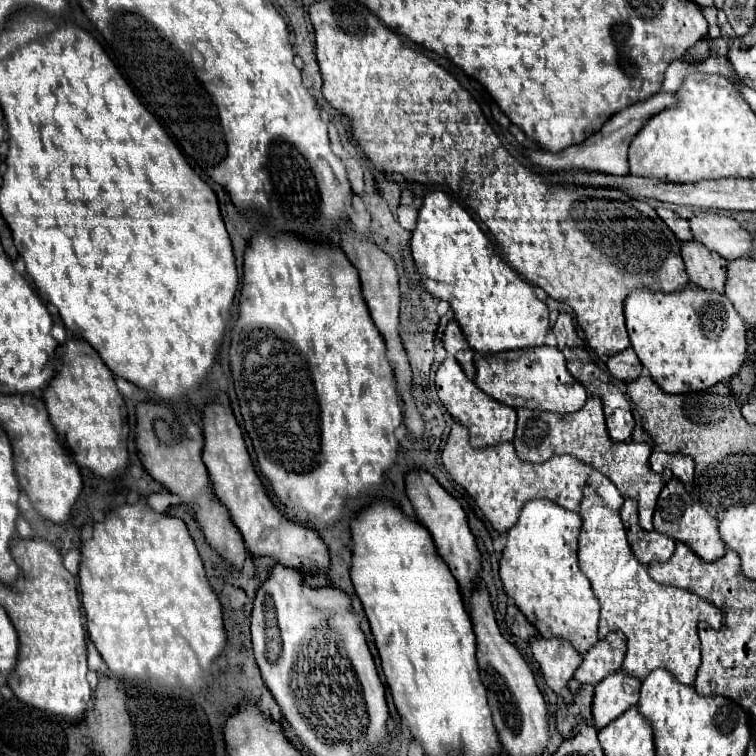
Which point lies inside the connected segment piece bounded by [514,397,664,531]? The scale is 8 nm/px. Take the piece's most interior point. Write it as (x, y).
(539, 435)

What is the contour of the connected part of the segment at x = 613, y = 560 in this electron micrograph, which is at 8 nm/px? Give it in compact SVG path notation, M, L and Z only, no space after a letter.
M588 485L580 503L580 517L582 517L582 531L580 531L580 543L578 543L578 563L580 571L588 577L592 591L596 599L600 601L600 635L606 635L610 631L622 631L628 639L628 651L624 657L624 671L644 679L652 669L664 667L674 677L684 683L692 685L696 679L696 671L700 667L700 639L698 639L698 623L706 621L708 625L722 625L722 611L714 607L712 603L706 603L700 595L692 595L686 589L660 585L654 579L650 579L648 569L644 563L640 563L626 539L626 529L620 519L618 511L612 511L604 505L602 497Z

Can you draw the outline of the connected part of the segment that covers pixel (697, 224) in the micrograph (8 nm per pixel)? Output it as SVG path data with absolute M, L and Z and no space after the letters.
M700 213L688 220L694 239L726 261L746 257L752 247L750 233L722 213Z

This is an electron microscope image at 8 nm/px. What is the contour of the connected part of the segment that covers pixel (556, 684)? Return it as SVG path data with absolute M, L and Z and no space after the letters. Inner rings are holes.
M538 637L530 643L530 649L544 673L548 687L562 695L566 703L572 703L574 695L568 691L568 681L574 677L574 671L582 663L582 655L566 639L560 637Z

